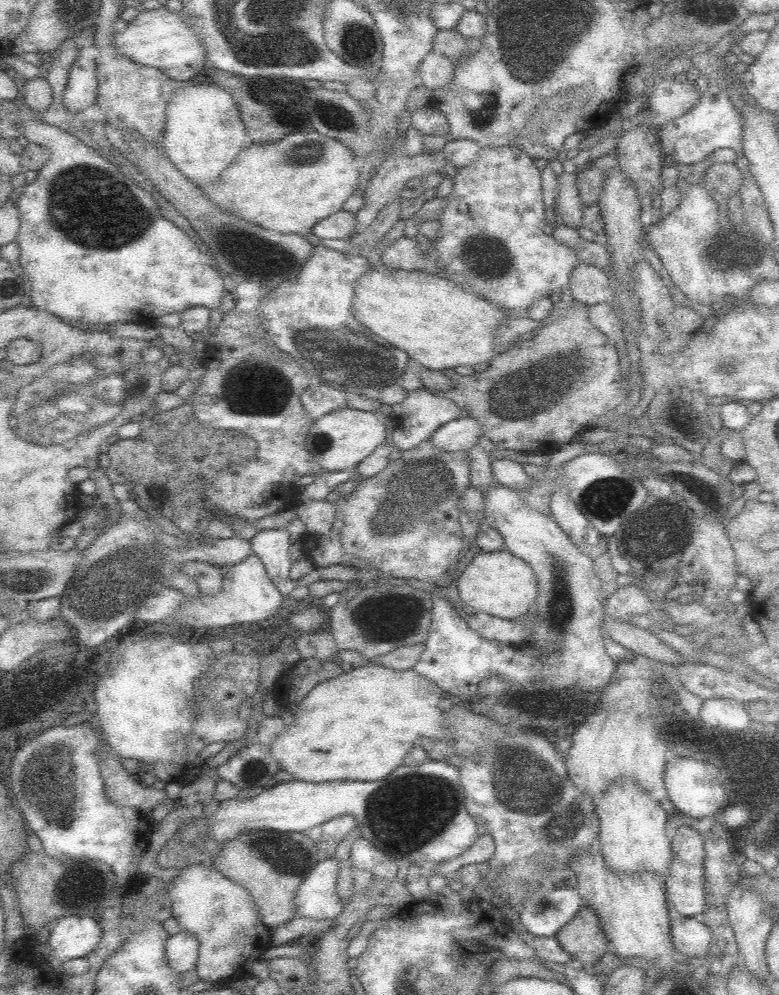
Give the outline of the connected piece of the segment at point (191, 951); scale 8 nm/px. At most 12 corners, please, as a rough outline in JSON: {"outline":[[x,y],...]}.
{"outline":[[178,932],[166,942],[168,966],[178,974],[194,970],[200,942]]}

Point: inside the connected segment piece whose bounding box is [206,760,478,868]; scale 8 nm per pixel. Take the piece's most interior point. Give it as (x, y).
(419, 815)

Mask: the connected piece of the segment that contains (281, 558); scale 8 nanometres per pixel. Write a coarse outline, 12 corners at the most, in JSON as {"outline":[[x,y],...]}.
{"outline":[[288,528],[260,530],[254,556],[278,586],[290,582]]}

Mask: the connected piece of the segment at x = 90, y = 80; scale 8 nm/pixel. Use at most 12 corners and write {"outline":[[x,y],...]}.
{"outline":[[100,50],[78,52],[64,108],[80,114],[98,102]]}

